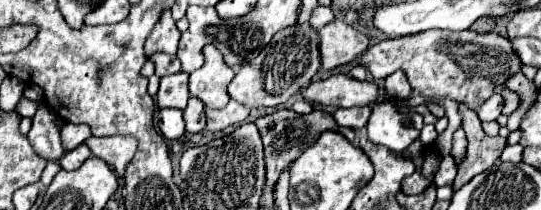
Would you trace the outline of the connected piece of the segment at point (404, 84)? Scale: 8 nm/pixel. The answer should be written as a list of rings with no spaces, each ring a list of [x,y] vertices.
[[[396,71],[396,73],[392,73],[392,75],[386,77],[384,91],[392,93],[396,97],[410,97],[412,95],[412,87],[408,83],[408,77],[402,71]]]

